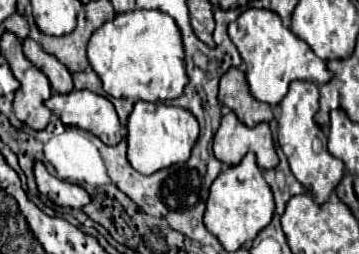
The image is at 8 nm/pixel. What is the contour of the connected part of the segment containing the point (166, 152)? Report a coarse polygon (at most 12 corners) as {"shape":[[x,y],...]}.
{"shape":[[136,101],[128,161],[142,175],[186,163],[192,111]]}

